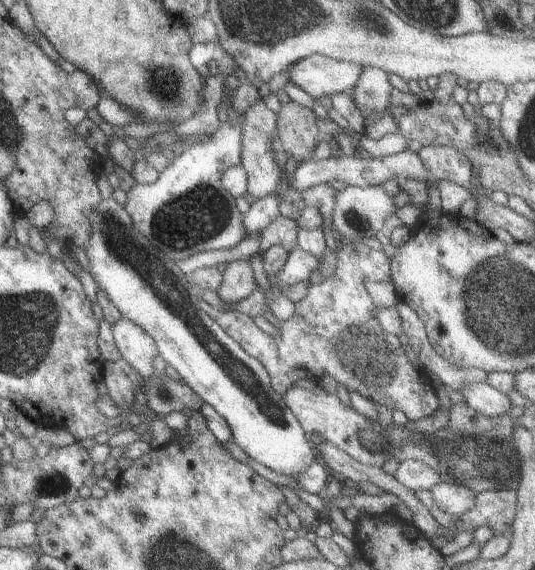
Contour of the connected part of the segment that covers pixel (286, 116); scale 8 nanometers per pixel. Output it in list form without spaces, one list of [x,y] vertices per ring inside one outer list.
[[[294,101],[282,102],[280,111],[278,111],[277,123],[275,126],[278,139],[280,140],[277,145],[278,152],[288,153],[292,158],[295,158],[296,163],[311,159],[314,147],[321,141],[322,136],[317,131],[315,126],[315,115],[310,109],[302,107]]]

